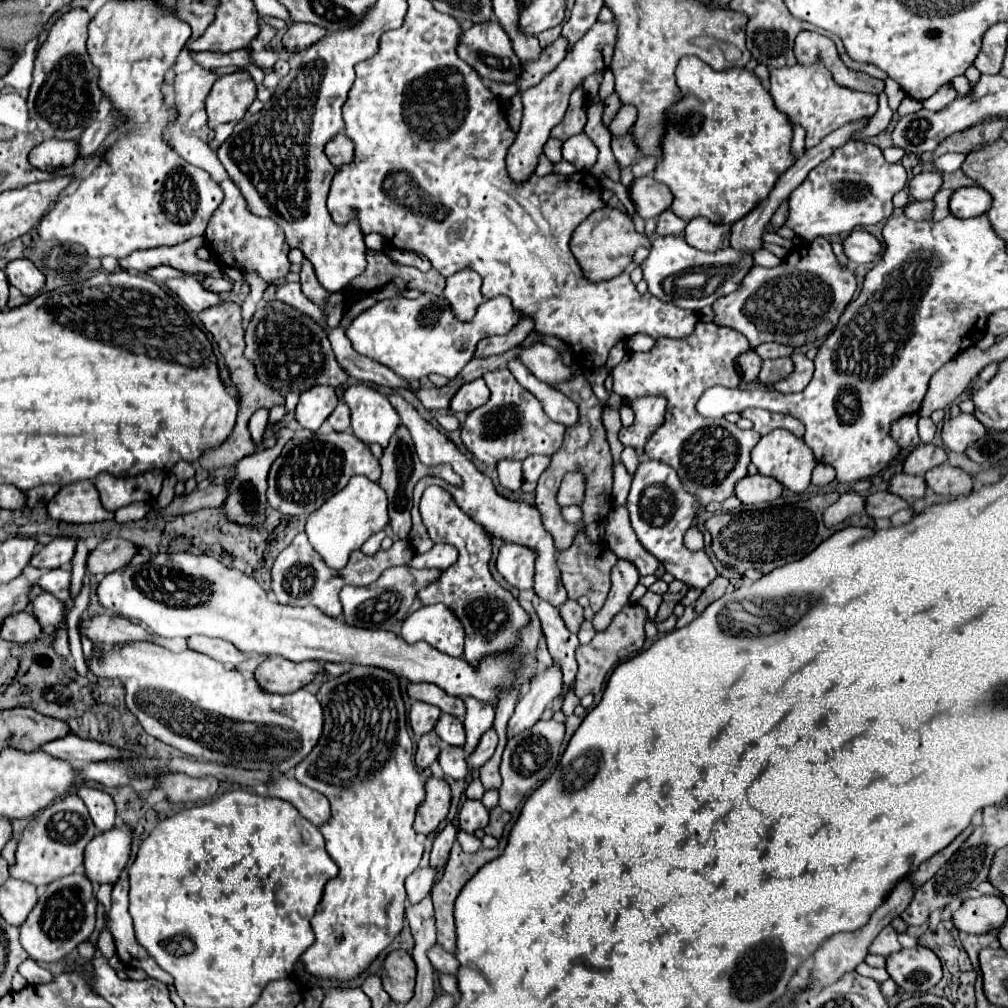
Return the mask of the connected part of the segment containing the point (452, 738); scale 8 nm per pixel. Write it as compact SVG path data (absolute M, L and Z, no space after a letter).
M442 713L436 727L434 727L436 735L440 735L440 739L444 739L450 745L458 745L462 747L466 743L466 735L464 735L464 725L458 717L454 715L446 715Z

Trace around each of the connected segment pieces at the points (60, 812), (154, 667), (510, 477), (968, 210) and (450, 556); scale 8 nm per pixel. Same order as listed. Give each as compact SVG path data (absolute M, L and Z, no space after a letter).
M68 795L52 807L46 807L44 813L38 813L24 829L22 839L16 851L16 865L10 867L10 877L28 881L32 885L47 886L48 883L74 873L84 861L84 847L96 835L94 823L84 807L84 801L78 795Z
M130 643L118 653L106 651L102 659L96 659L92 653L90 669L94 675L102 677L116 675L124 683L126 705L148 735L202 761L216 761L222 765L258 769L266 773L288 773L296 767L296 763L302 763L302 759L310 755L324 726L324 711L318 699L306 689L298 689L288 695L268 693L254 677L226 669L214 659L190 649L174 653L156 643Z
M502 459L498 463L498 477L500 477L500 483L508 489L520 489L522 485L522 461L508 461L508 459Z
M978 185L958 187L950 197L950 213L956 217L978 217L990 207L990 195Z
M434 545L428 553L414 555L408 565L416 569L448 569L452 563L456 563L456 549L452 545Z

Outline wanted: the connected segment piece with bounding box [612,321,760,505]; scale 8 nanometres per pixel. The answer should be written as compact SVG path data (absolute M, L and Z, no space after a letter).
M698 321L694 333L686 339L658 339L656 347L650 353L628 353L612 371L614 377L614 391L622 395L626 401L634 401L638 397L666 397L666 421L664 425L652 435L652 439L646 443L646 455L652 459L666 461L678 471L678 477L682 479L686 491L700 497L702 505L708 505L710 501L722 503L734 493L736 481L740 481L746 475L746 467L750 463L750 451L760 441L760 433L756 431L742 431L736 425L730 425L726 419L708 419L702 417L696 411L696 399L714 385L724 385L730 389L736 389L742 381L742 377L736 371L736 357L748 351L748 339L740 335L736 329L730 327L718 327L714 323L702 323Z

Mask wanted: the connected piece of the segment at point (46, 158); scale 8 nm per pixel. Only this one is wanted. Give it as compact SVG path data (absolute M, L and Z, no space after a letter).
M46 139L30 151L30 163L42 171L68 167L80 157L80 143L68 139Z

